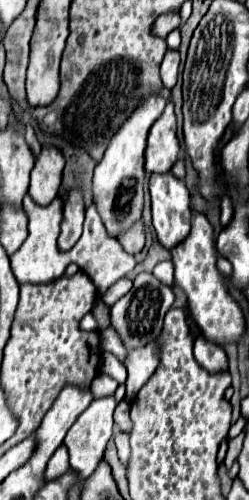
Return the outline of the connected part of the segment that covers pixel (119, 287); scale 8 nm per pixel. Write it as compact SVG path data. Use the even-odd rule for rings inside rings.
M122 277L120 281L116 281L116 283L102 295L102 301L104 301L106 305L114 305L114 303L116 303L122 295L126 295L130 289L132 289L132 281L126 279L126 277Z

